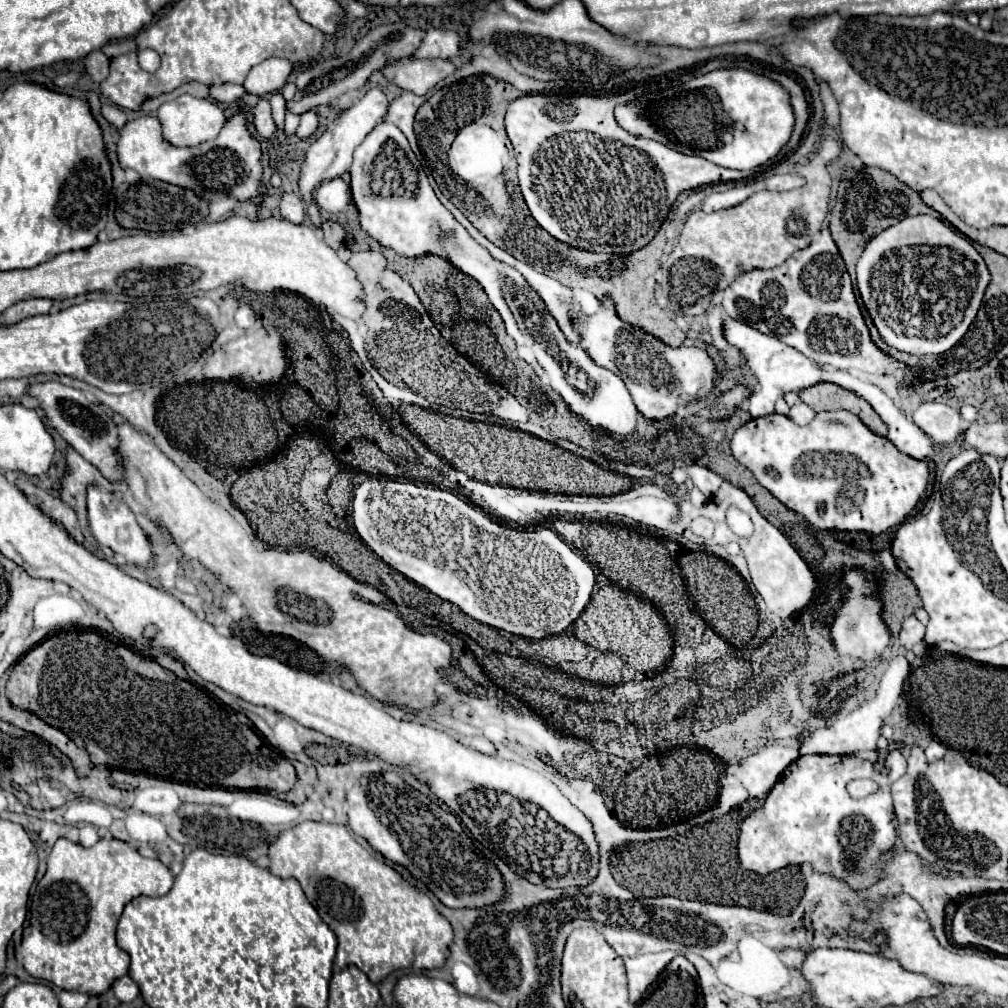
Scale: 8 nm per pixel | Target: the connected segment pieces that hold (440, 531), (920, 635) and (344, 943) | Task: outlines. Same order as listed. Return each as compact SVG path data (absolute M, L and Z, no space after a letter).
M384 477L366 479L354 491L352 523L360 539L384 563L404 573L406 579L458 605L472 619L524 639L544 639L564 633L588 605L596 583L592 567L574 553L556 531L516 531L502 527L454 493L432 485L400 483Z
M910 615L904 623L902 623L902 629L900 629L900 643L906 647L906 649L912 649L916 643L920 643L924 639L924 625L914 617Z
M318 821L298 823L296 827L282 831L278 839L270 843L268 857L268 869L278 877L298 879L308 901L316 907L324 923L334 931L338 940L334 962L340 969L356 965L370 977L370 981L378 983L392 969L434 969L444 965L446 951L450 947L450 941L454 939L450 923L434 909L432 901L424 893L414 889L408 881L402 879L400 873L374 859L362 845L358 845L348 827Z

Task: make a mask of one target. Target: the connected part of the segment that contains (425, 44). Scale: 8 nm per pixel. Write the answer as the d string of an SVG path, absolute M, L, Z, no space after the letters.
M430 29L426 33L426 41L422 41L422 45L416 49L414 57L422 57L422 59L432 59L432 57L454 59L454 57L458 57L462 53L460 45L462 45L462 37L456 31Z

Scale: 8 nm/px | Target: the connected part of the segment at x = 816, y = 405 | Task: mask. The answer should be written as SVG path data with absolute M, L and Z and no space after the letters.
M816 383L812 387L802 389L800 399L810 405L816 413L820 411L838 411L838 409L846 409L850 413L854 413L856 417L860 417L860 421L872 429L876 435L886 435L888 427L886 423L878 417L878 413L868 405L866 399L858 397L852 391L846 391L834 383Z

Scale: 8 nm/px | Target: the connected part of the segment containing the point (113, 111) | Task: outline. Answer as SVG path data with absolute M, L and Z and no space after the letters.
M108 103L108 105L102 105L100 113L104 115L104 119L106 119L110 125L114 125L114 127L118 127L118 129L126 123L126 113L124 113L122 109L110 105L110 103Z

